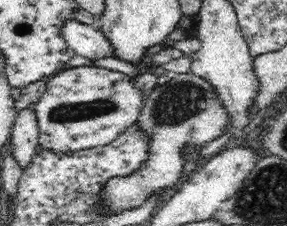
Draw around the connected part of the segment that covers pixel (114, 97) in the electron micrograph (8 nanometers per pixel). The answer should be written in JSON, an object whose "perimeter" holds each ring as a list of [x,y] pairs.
{"perimeter":[[[81,66],[52,76],[46,92],[32,106],[39,125],[40,149],[68,154],[109,145],[140,117],[146,93],[134,87],[133,77],[100,66]]]}

